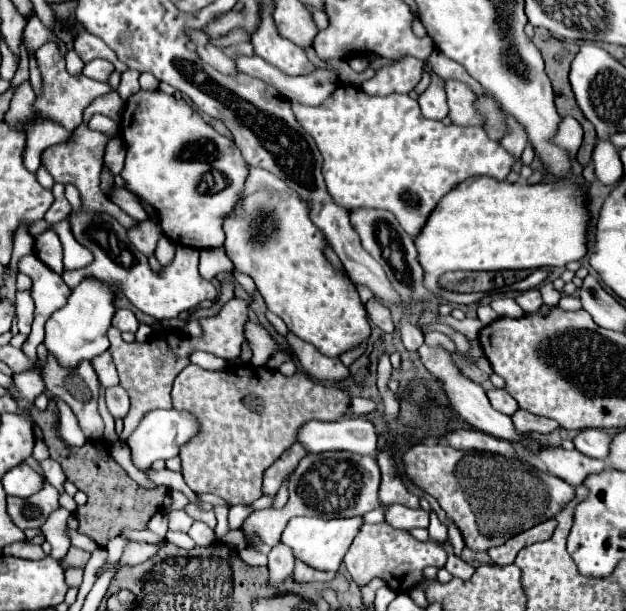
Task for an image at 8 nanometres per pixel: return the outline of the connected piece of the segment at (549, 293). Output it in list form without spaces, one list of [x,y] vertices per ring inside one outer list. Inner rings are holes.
[[[546,281],[544,285],[540,285],[540,293],[542,293],[542,299],[544,299],[546,305],[558,305],[560,293],[554,289],[552,281]]]

